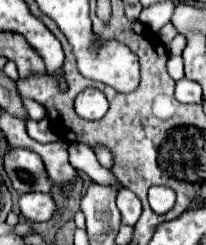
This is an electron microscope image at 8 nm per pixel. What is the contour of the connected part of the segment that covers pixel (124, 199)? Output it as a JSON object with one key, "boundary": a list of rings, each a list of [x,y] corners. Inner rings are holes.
{"boundary":[[[119,185],[119,197],[117,197],[117,205],[119,205],[119,211],[123,215],[123,223],[125,225],[135,225],[142,214],[142,203],[135,193],[131,193],[127,187],[121,187]]]}

